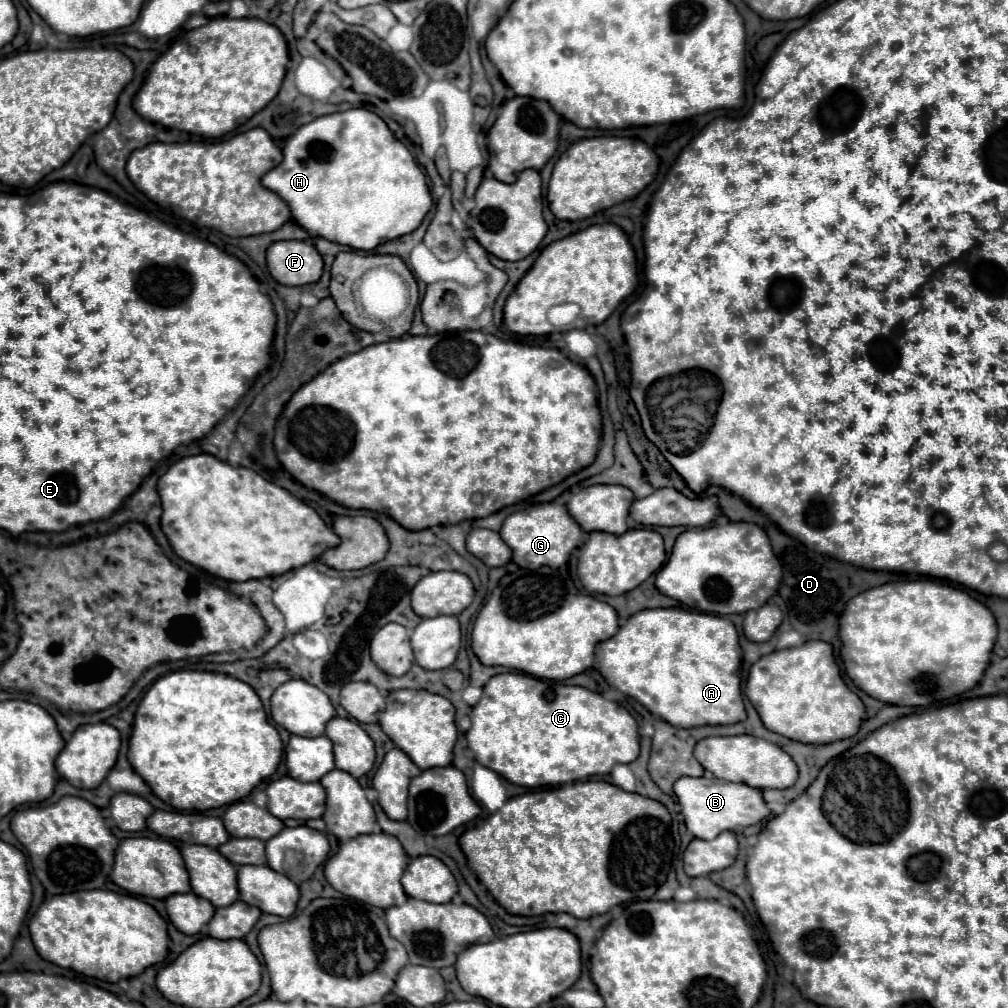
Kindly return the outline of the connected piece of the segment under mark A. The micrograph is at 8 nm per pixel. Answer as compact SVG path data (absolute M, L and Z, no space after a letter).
M656 608L636 612L626 620L616 636L600 642L595 648L593 668L604 676L610 686L638 700L644 708L648 708L648 712L666 720L674 728L696 728L746 720L738 676L740 658L742 650L738 644L738 632L728 618L684 608Z

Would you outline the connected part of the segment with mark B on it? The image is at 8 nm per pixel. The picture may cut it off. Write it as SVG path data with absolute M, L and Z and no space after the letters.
M682 776L680 780L676 780L672 790L678 798L680 808L682 808L684 824L686 824L688 832L694 838L702 838L702 840L712 840L724 830L734 832L738 828L752 826L770 814L766 802L762 798L762 792L758 788L748 786L748 784L736 784L736 782L726 782L726 780L718 780L718 778L704 778L704 776L702 778Z

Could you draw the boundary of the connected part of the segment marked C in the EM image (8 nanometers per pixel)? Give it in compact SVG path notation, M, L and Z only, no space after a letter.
M506 672L492 676L484 684L484 694L472 708L470 720L472 726L466 732L466 740L476 762L492 768L508 782L526 788L556 786L586 780L590 776L610 774L616 764L630 764L640 752L638 724L618 702L606 700L582 686L554 684L552 680L538 680L528 674Z

